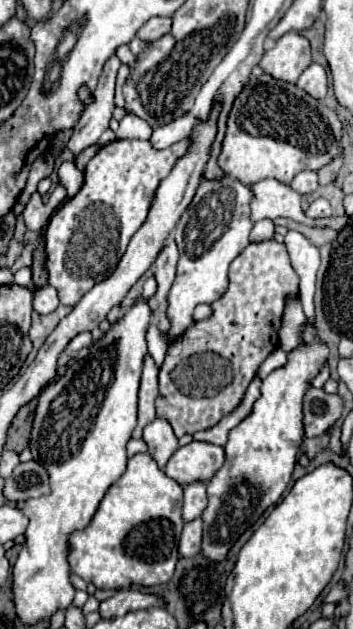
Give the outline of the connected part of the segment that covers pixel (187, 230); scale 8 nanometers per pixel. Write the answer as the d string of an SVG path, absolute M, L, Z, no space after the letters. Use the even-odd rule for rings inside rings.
M223 174L221 178L201 180L193 202L179 218L179 224L175 226L175 244L181 256L177 262L177 276L169 290L167 308L171 318L171 340L193 324L191 314L197 304L211 304L227 290L227 268L249 244L249 232L253 228L253 222L249 220L251 200L251 186L229 174Z

